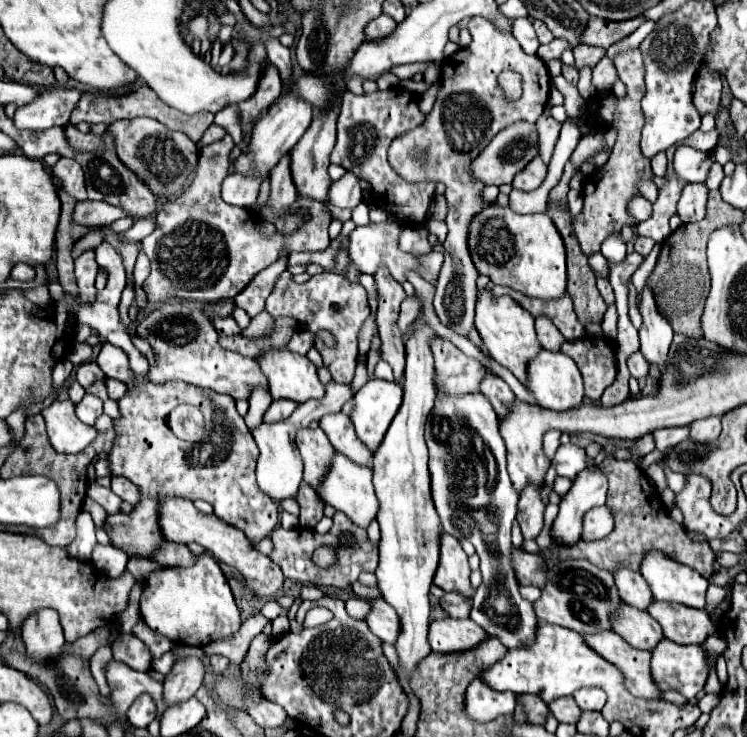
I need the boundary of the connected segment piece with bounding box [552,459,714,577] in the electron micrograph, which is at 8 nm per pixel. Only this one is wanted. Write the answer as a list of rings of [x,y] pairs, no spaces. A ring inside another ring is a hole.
[[[618,459],[602,461],[600,467],[604,469],[604,475],[608,477],[608,485],[610,485],[608,507],[614,515],[614,531],[606,539],[594,543],[580,541],[574,547],[554,545],[552,553],[558,559],[588,559],[594,565],[600,565],[600,569],[608,569],[610,573],[616,573],[616,569],[620,567],[640,571],[640,563],[644,555],[656,549],[656,551],[664,551],[664,555],[668,555],[670,559],[696,569],[702,577],[712,577],[714,551],[710,549],[710,545],[690,541],[686,529],[666,513],[666,507],[658,497],[656,487],[648,481],[648,477],[644,477],[644,473],[632,461],[618,461]]]

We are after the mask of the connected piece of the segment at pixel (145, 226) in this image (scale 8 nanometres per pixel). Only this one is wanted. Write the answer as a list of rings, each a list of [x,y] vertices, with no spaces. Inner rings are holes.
[[[144,217],[144,219],[136,219],[134,225],[132,225],[128,231],[118,233],[118,237],[120,237],[120,241],[130,239],[130,241],[138,241],[138,243],[140,243],[140,241],[142,241],[146,235],[150,235],[154,229],[156,229],[154,217]]]

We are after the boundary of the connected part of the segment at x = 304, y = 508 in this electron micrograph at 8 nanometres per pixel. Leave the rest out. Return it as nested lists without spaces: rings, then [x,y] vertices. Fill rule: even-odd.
[[[306,483],[300,485],[296,501],[300,503],[300,525],[302,527],[314,527],[324,517],[324,513],[322,513],[324,501]]]

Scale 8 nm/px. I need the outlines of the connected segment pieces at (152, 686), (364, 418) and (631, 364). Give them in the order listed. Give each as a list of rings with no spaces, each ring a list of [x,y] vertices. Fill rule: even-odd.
[[[110,661],[106,667],[106,677],[108,677],[108,683],[112,687],[110,697],[112,697],[120,717],[126,717],[128,707],[142,693],[152,695],[152,699],[158,707],[158,713],[164,711],[166,701],[162,697],[162,683],[152,679],[148,673],[140,673],[140,671],[130,669],[128,665],[122,665],[118,661]]]
[[[370,379],[356,395],[356,407],[350,415],[356,433],[370,451],[376,451],[386,435],[396,411],[402,405],[402,387],[394,381]]]
[[[636,351],[636,353],[632,353],[630,357],[628,357],[628,369],[630,369],[630,375],[634,377],[634,379],[640,379],[640,377],[646,377],[648,375],[648,369],[650,369],[650,365],[648,365],[648,361],[644,359],[644,355],[640,353],[640,351]]]

